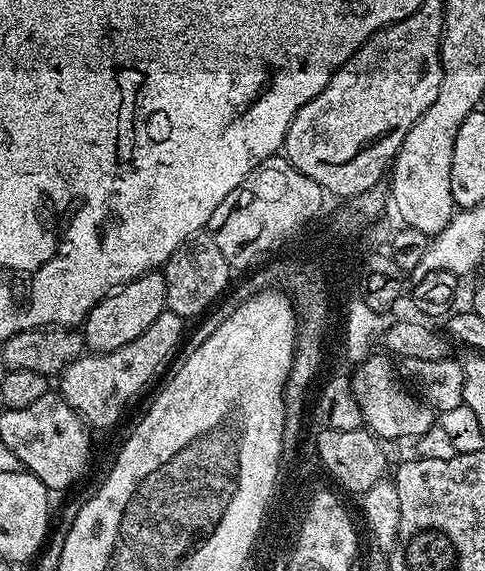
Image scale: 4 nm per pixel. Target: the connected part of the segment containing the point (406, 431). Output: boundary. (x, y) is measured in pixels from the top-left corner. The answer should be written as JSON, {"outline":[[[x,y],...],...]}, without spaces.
{"outline":[[[374,353],[362,358],[357,372],[351,375],[353,396],[361,410],[361,422],[378,440],[412,440],[427,433],[435,426],[435,412],[422,401],[404,382],[399,381],[399,371],[394,360],[385,353]]]}

